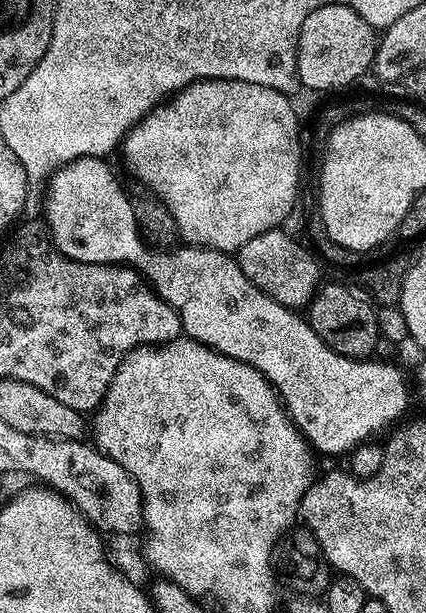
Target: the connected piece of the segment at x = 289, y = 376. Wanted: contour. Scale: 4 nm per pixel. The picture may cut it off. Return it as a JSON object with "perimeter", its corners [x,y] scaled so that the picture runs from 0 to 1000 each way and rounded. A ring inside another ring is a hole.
{"perimeter":[[[244,256],[235,258],[176,258],[155,263],[150,268],[136,269],[134,277],[117,290],[110,292],[110,302],[103,305],[101,315],[101,354],[103,367],[110,370],[110,380],[131,401],[141,414],[153,414],[167,424],[178,427],[202,427],[204,431],[300,431],[319,437],[347,458],[354,462],[369,481],[376,483],[392,496],[401,496],[401,502],[411,502],[425,514],[425,535],[432,550],[455,551],[462,558],[474,558],[481,564],[491,564],[500,571],[514,573],[516,577],[542,581],[552,587],[561,587],[570,594],[580,594],[589,600],[599,600],[613,608],[622,618],[638,626],[641,635],[660,646],[660,654],[669,659],[669,667],[678,670],[678,679],[688,690],[707,701],[707,710],[716,713],[718,721],[746,742],[754,741],[800,741],[817,742],[829,729],[845,721],[864,719],[873,711],[885,711],[885,706],[901,698],[911,688],[930,690],[941,674],[951,669],[955,656],[955,643],[951,639],[951,626],[937,605],[927,599],[913,597],[904,587],[840,587],[817,584],[796,574],[786,574],[768,561],[758,561],[758,555],[749,555],[749,548],[725,532],[723,524],[714,517],[707,519],[695,504],[655,496],[646,489],[636,489],[636,483],[627,483],[615,473],[608,473],[599,462],[580,450],[570,450],[570,444],[561,437],[554,419],[540,418],[523,408],[486,408],[479,401],[448,401],[441,398],[427,400],[413,411],[362,411],[350,406],[329,385],[322,354],[312,344],[315,331],[303,330],[303,323],[293,318],[289,305],[275,299],[275,290],[265,285],[265,277],[254,271]]]}

